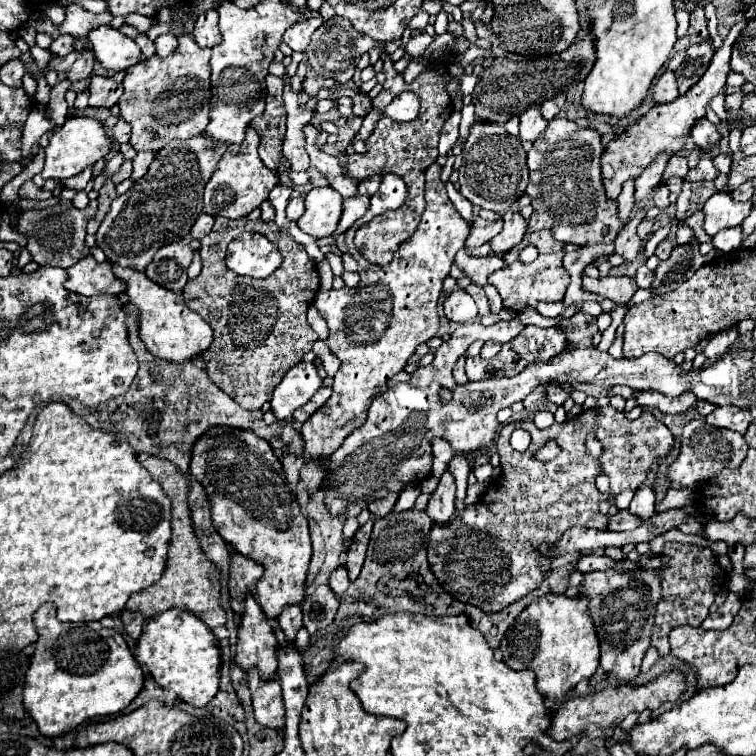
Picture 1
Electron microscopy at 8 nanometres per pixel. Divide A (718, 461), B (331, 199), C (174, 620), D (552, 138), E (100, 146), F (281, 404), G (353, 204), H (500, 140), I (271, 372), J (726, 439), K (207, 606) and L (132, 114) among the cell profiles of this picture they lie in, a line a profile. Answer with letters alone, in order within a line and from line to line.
A J
B
C
D
E
F
G
H
I
K
L

